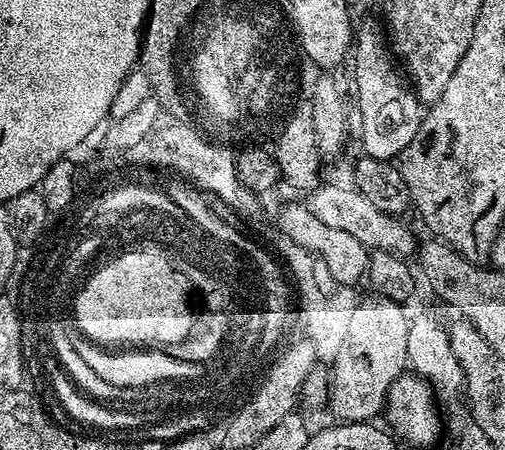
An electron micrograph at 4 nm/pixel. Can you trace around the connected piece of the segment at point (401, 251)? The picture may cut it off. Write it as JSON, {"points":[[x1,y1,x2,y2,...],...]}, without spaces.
{"points":[[326,184,319,185,311,193,311,200,308,200,308,207,320,222,351,234,371,251,388,252,401,258,411,257,410,254,417,251,418,240,415,240,413,232,404,224,403,219,376,210,355,187]]}

